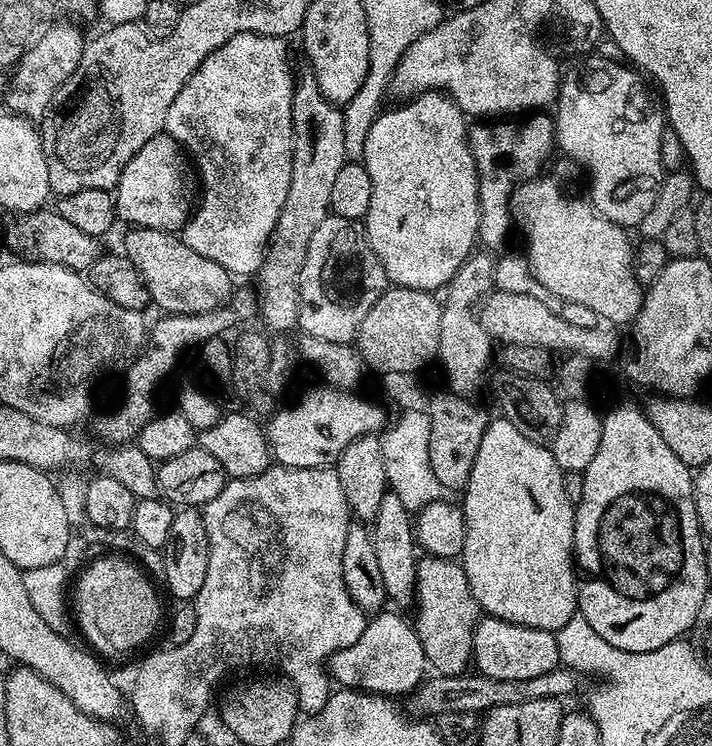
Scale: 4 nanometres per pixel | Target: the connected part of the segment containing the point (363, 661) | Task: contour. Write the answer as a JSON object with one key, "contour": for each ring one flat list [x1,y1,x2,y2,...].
{"contour":[[382,610,374,617,371,617,366,623,362,637,353,646,344,647,336,651,327,661,327,669,331,679,341,687,370,692,373,695,383,695,390,698,396,698,398,694,409,695,418,688,425,679,427,671,427,660,425,652,422,650,422,644,418,640,416,629,398,614]]}

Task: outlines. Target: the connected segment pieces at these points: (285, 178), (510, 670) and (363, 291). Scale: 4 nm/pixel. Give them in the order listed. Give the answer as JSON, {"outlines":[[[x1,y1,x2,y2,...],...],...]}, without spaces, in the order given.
{"outlines":[[[239,32,234,34,218,50,211,52,202,63,198,70,194,70,192,77,178,90,178,98,170,102,170,110,166,110,166,122,164,132,173,136,185,153,196,155,196,164,200,167,200,184,204,187,204,193,199,193,198,203,194,211,182,229,182,238,194,254,202,254,202,258,208,258,210,262,216,262,227,272,231,272,233,277,248,276,259,272,263,264,265,249,268,247,275,223,278,222,279,215,282,213,283,203,290,187,291,162,292,162,292,98,296,89,292,68,288,65,288,43,289,41,282,36,263,36,257,32]],[[485,615,476,623,474,630,472,664,479,675,489,676,495,680,538,678,538,674,546,674,560,664,556,634,506,622,497,616]],[[328,214,310,235,297,282,298,328,303,335,343,344,357,339,362,318,389,287,380,259,353,221]]]}

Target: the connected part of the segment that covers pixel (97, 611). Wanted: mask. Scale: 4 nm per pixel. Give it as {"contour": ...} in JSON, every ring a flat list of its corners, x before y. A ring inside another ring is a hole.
{"contour":[[120,554,104,555,108,556,94,561,76,584,76,620,97,653,116,656,142,647,155,634,160,624,160,596,152,585,155,583,131,559]]}

